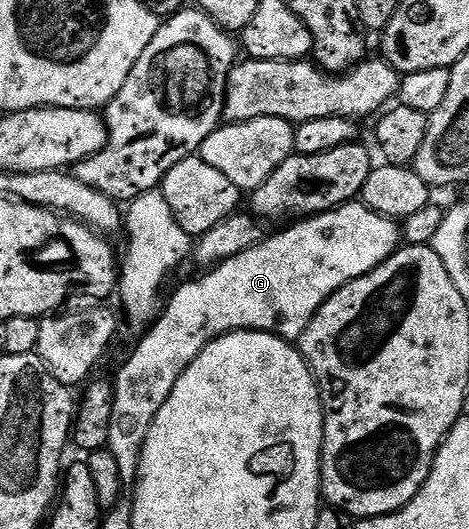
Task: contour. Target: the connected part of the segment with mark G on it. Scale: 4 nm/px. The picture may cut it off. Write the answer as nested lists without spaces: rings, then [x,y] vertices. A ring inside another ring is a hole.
[[[352,201],[344,203],[341,207],[334,207],[332,211],[327,211],[324,215],[313,215],[302,221],[295,221],[290,224],[288,231],[283,231],[280,235],[271,235],[264,238],[256,247],[245,249],[241,253],[237,253],[232,259],[225,259],[222,263],[210,268],[206,272],[204,279],[191,279],[188,283],[183,283],[175,291],[175,296],[171,300],[166,300],[165,306],[162,308],[161,314],[146,328],[147,336],[140,341],[135,347],[135,352],[128,357],[123,363],[123,368],[116,375],[113,375],[115,385],[115,396],[113,397],[113,421],[109,425],[109,441],[106,450],[113,453],[113,457],[117,457],[117,470],[121,473],[124,484],[134,484],[141,465],[141,453],[145,441],[149,437],[149,429],[153,425],[153,421],[157,417],[157,413],[161,409],[161,405],[165,405],[165,401],[169,397],[169,393],[173,393],[173,385],[177,385],[177,381],[181,377],[181,373],[185,373],[185,369],[189,369],[189,365],[193,365],[193,361],[198,357],[209,344],[220,339],[222,335],[227,335],[231,331],[264,331],[270,335],[276,335],[288,341],[297,341],[305,333],[305,329],[309,325],[309,321],[313,321],[313,317],[321,309],[323,302],[333,293],[340,291],[346,283],[353,282],[357,277],[367,275],[373,269],[377,269],[390,255],[395,254],[401,246],[401,227],[396,220],[386,219],[377,213],[373,213],[373,209],[369,209],[362,201]]]

